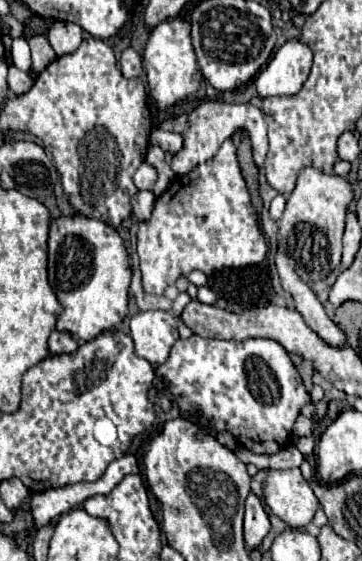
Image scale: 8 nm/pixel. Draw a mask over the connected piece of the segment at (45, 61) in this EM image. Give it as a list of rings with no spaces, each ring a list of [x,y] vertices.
[[[29,36],[27,42],[33,56],[33,72],[41,74],[41,70],[45,70],[45,66],[49,66],[49,62],[53,62],[53,58],[57,56],[45,36]]]

